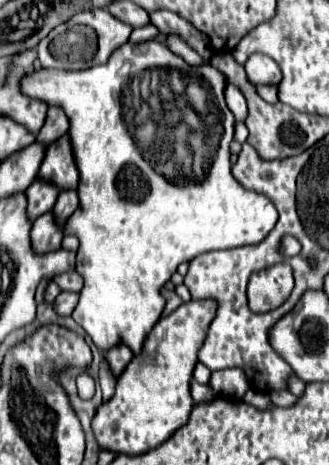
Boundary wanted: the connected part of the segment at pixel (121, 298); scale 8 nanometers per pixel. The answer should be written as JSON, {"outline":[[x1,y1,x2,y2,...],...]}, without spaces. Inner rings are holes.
{"outline":[[125,43,105,65,85,71,37,69,21,81,27,97,47,101,49,107,61,105,69,119,67,133,79,169,79,209,67,219,65,229,67,235,75,235,81,241,77,273,83,275,85,281,73,319,89,333,101,351,111,349,119,341,125,341,133,353,141,351,143,339,159,321,165,305,159,289,171,279,179,263,213,249,255,245,263,241,277,223,273,203,255,191,243,189,231,173,229,143,234,137,235,118,225,101,226,78,211,64,210,69,200,69,200,77,213,91,213,102,221,111,225,133,207,177,183,187,173,185,155,173,139,153,121,117,123,81,117,71,153,67,181,70,183,65,183,59,171,53,165,43],[227,121,231,121,233,129,225,127]]}

